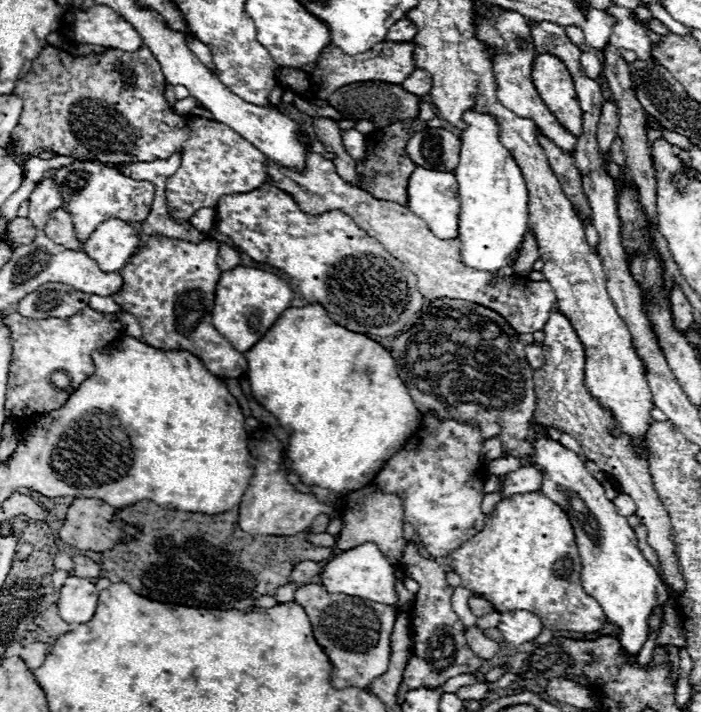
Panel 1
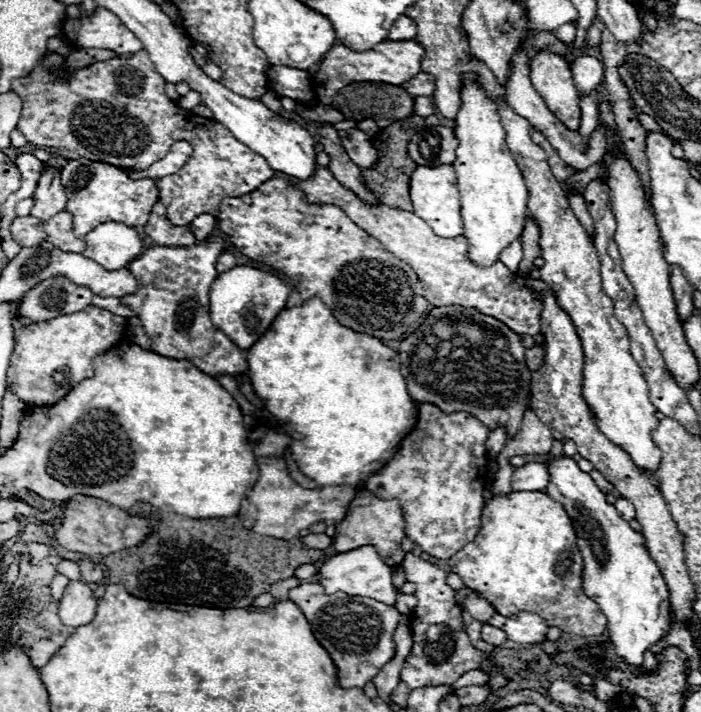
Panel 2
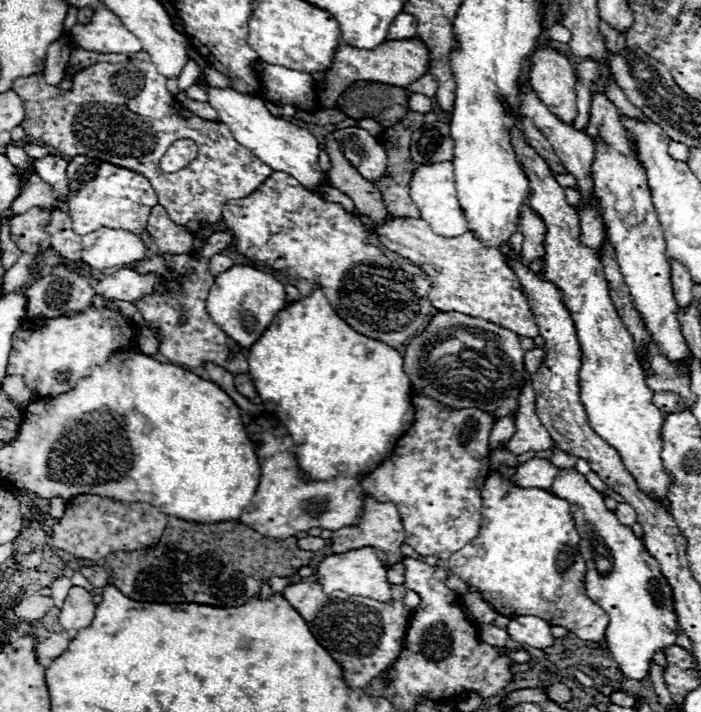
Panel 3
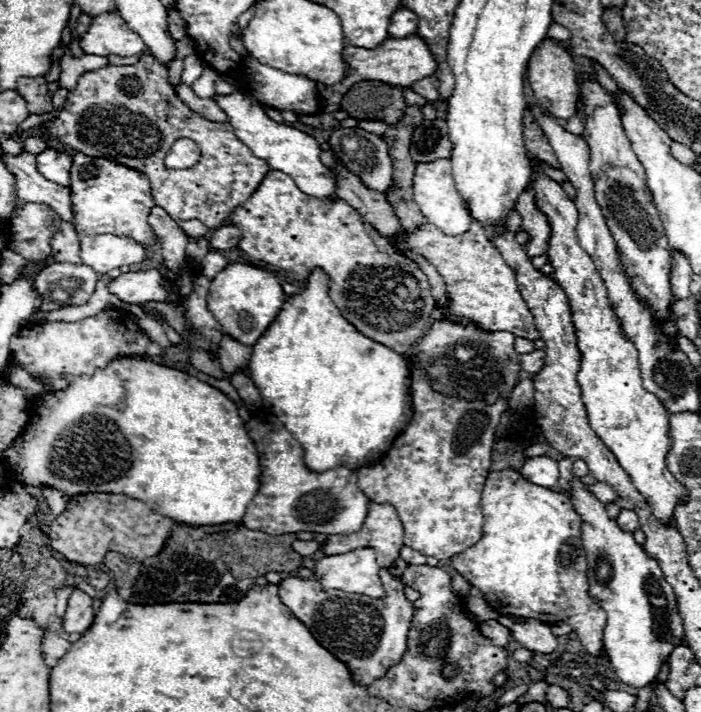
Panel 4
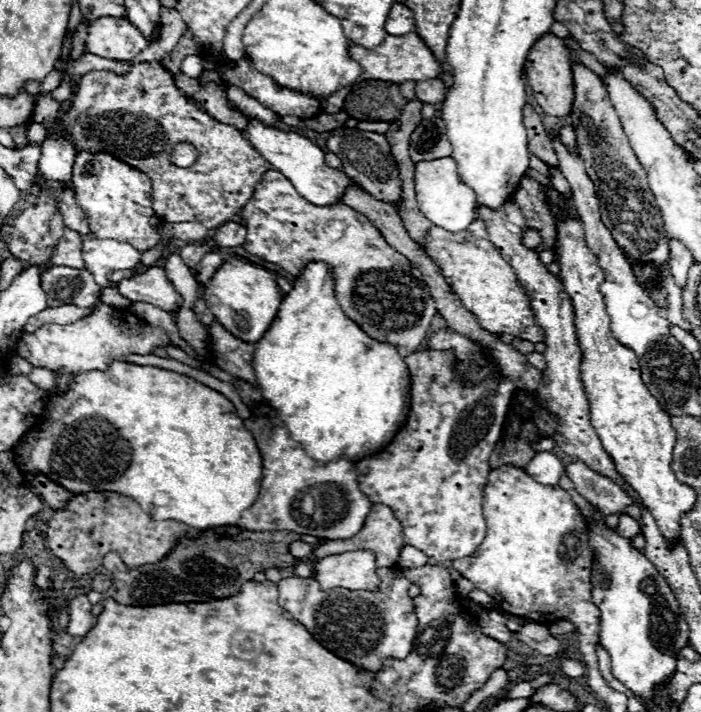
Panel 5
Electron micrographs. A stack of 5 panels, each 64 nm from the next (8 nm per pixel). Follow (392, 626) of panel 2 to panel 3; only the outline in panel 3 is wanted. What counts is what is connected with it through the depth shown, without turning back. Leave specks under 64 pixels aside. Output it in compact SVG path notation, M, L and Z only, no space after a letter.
M294 582L284 588L282 596L306 620L314 638L342 666L346 684L364 688L372 678L386 672L402 652L402 638L410 620L410 610L402 602L406 588L390 584L390 590L392 600L374 602L372 598L342 592L324 594L316 582Z

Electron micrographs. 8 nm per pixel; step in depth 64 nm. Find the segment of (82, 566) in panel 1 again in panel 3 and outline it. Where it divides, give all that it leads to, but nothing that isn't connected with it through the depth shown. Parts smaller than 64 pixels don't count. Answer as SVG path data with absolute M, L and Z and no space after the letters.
M90 566L90 568L82 568L82 574L86 576L86 580L96 586L96 588L104 588L108 582L108 572L100 566Z

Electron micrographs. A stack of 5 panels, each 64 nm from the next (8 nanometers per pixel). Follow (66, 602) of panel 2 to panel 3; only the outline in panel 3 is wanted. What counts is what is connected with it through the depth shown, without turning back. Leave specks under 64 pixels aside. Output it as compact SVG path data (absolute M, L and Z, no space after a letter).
M72 586L60 610L60 624L64 630L86 628L94 620L94 610L96 606L92 602L92 594L80 586Z

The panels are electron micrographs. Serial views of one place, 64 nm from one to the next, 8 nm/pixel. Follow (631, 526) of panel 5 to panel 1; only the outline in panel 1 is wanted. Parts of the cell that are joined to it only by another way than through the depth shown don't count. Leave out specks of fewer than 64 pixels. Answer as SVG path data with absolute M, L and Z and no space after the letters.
M618 494L618 498L614 498L614 506L616 506L616 510L624 516L624 518L628 518L628 516L632 516L634 514L634 502L632 502L632 498L630 496L626 496L626 494Z

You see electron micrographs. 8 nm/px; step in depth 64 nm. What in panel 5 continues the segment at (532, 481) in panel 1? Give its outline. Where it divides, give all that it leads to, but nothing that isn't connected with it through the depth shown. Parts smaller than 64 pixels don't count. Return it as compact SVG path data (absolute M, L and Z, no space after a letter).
M540 452L532 458L532 462L524 470L530 476L534 476L536 482L546 486L556 486L560 482L562 472L566 470L566 462L552 452Z

